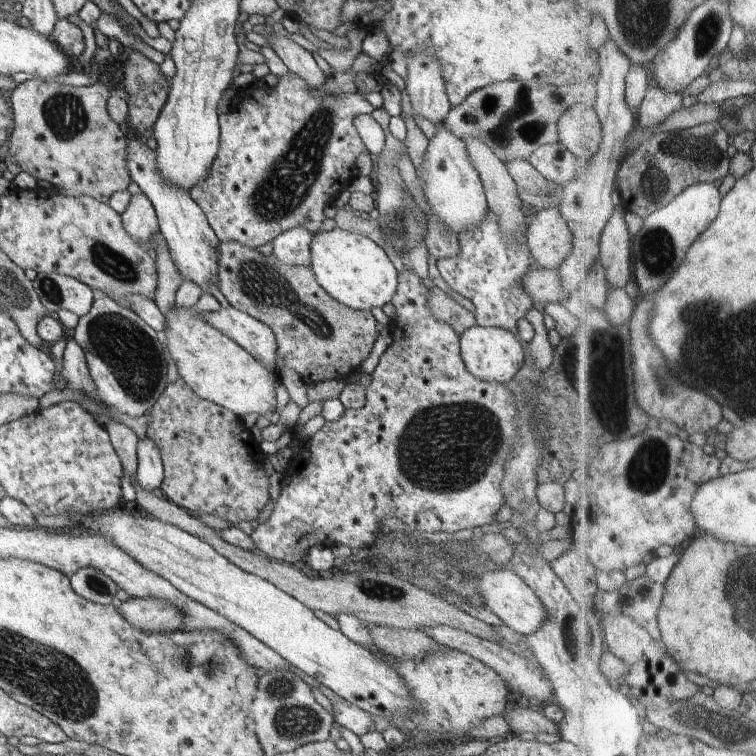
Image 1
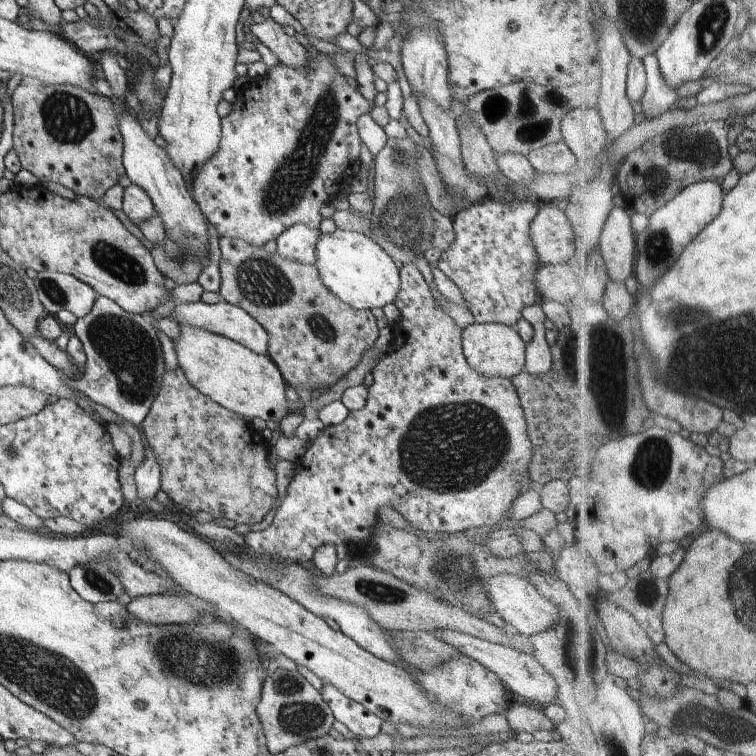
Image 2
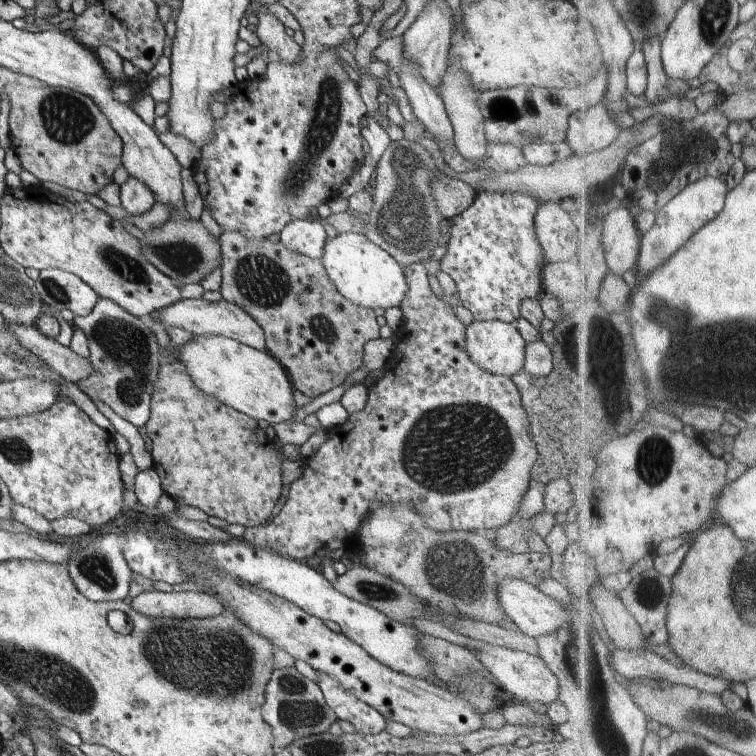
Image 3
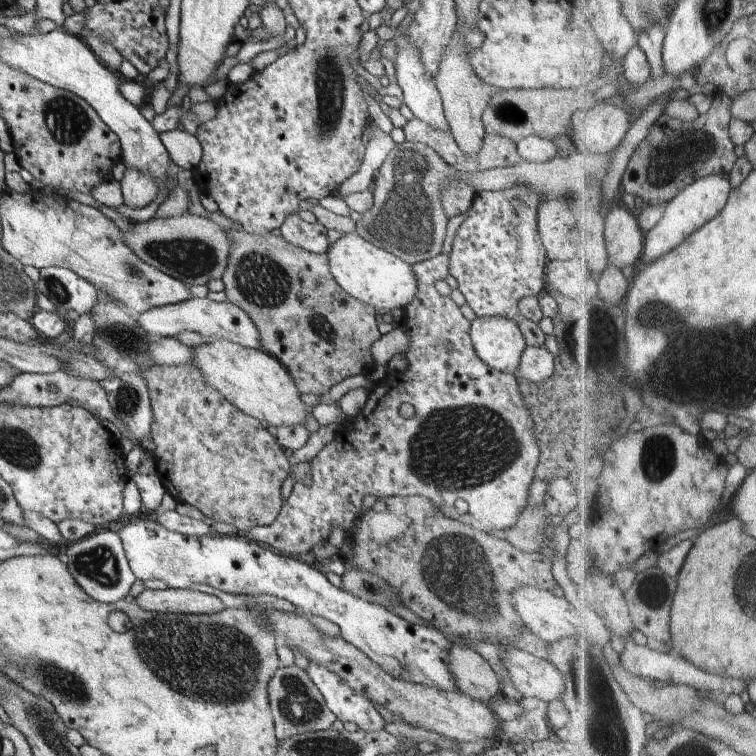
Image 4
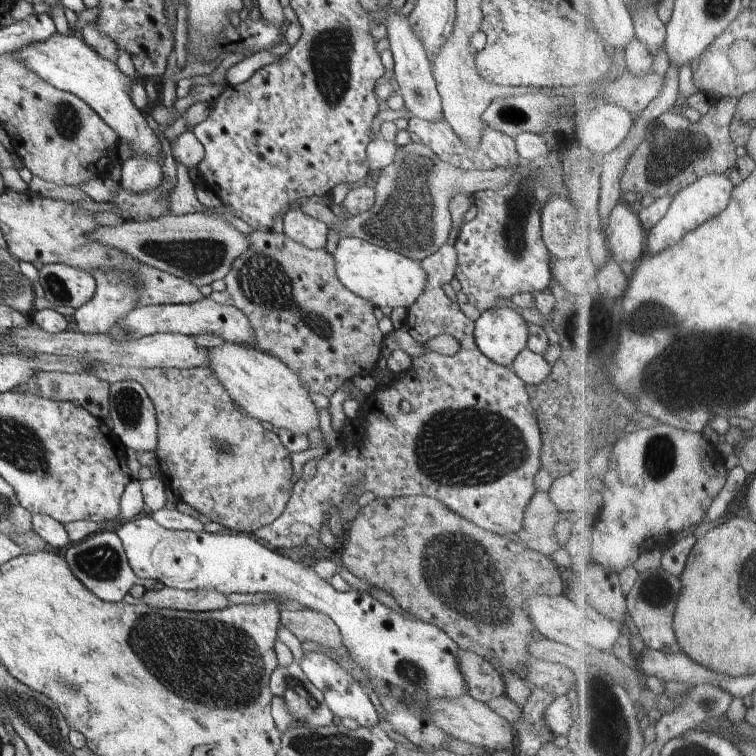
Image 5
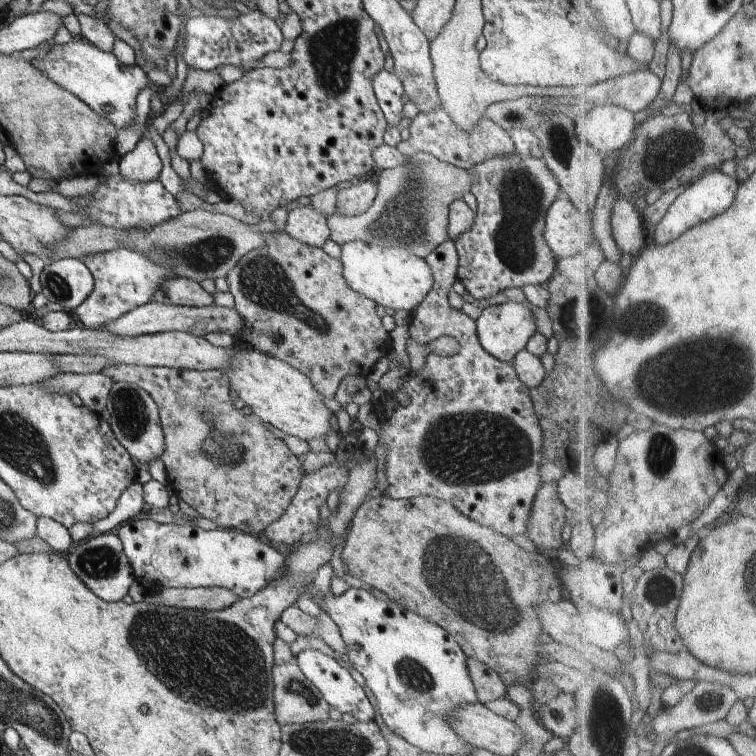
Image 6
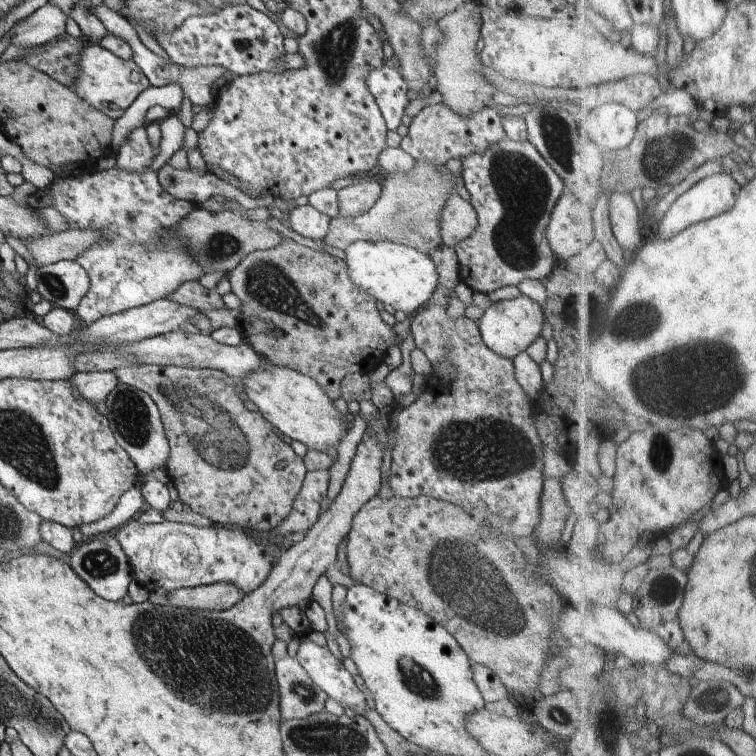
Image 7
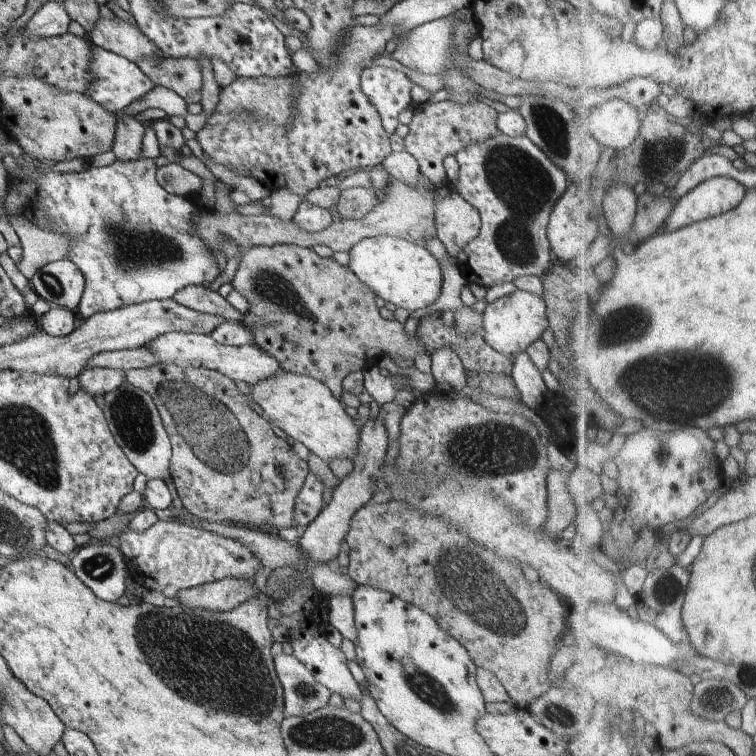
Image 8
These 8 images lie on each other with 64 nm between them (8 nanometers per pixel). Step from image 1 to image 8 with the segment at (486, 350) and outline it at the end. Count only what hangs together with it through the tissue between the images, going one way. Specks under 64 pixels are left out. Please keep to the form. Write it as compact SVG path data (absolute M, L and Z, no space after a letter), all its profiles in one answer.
M518 289L515 293L488 303L482 315L481 336L494 350L512 358L542 338L548 328L546 299Z

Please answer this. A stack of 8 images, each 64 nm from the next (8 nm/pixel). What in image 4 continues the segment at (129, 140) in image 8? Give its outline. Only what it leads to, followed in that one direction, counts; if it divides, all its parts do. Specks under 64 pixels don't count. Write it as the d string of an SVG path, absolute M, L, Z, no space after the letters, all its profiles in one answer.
M128 169L121 181L123 203L130 208L144 208L156 200L159 192L154 179L147 173Z

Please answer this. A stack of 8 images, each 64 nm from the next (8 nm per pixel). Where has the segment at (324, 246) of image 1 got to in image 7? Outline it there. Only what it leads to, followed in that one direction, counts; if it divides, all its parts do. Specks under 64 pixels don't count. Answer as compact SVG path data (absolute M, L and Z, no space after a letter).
M389 240L380 242L356 241L344 249L343 261L346 263L349 279L373 299L392 306L395 310L402 310L407 315L420 310L430 300L438 287L438 273L433 260L412 247Z

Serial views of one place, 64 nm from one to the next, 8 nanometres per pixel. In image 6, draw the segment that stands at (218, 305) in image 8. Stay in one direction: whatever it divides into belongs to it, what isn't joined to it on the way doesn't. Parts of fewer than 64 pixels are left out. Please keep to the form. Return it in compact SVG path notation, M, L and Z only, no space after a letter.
M174 277L170 280L166 279L159 286L159 289L151 296L150 302L207 307L210 303L214 303L212 295L202 289L200 283L195 283L192 279Z

